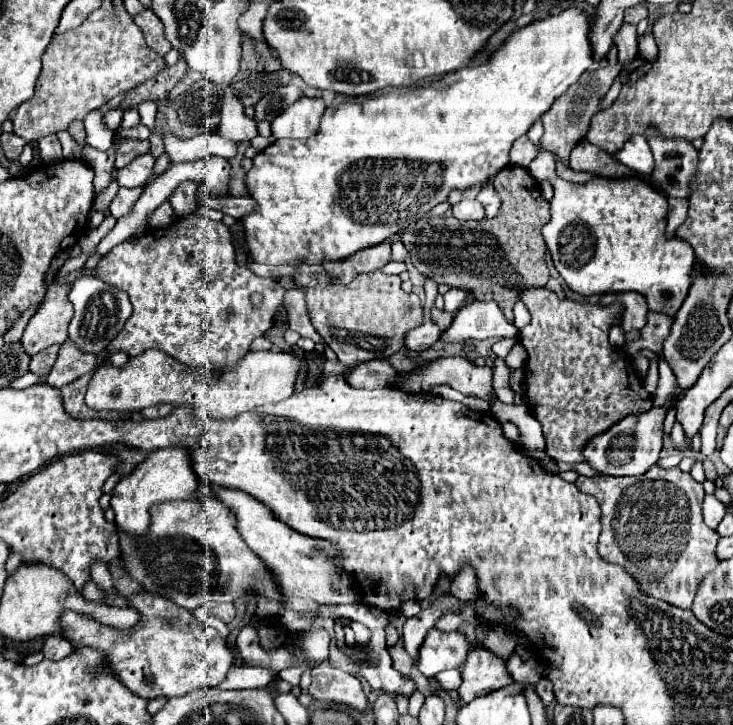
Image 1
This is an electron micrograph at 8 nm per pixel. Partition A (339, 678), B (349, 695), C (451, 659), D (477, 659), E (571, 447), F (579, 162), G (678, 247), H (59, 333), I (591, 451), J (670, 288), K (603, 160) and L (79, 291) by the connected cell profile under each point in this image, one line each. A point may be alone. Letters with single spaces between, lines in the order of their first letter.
A B
C
D
E
F K
G J
H
I
L

